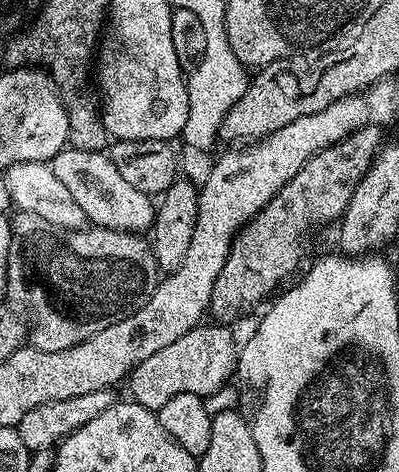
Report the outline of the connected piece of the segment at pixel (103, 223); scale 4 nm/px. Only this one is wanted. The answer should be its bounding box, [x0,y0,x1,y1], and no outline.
[49,146,156,233]

